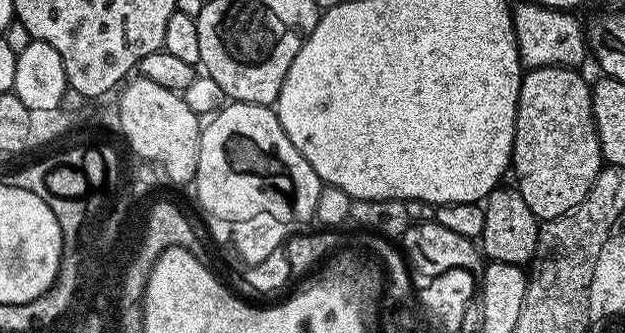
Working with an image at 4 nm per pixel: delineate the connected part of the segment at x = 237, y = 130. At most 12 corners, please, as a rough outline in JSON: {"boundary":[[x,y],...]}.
{"boundary":[[267,105],[204,122],[196,204],[315,218],[321,177]]}

